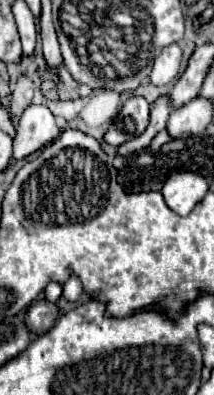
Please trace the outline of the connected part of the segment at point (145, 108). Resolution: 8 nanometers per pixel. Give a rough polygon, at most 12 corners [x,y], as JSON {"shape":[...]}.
{"shape":[[143,96],[125,100],[105,142],[121,146],[149,124]]}

